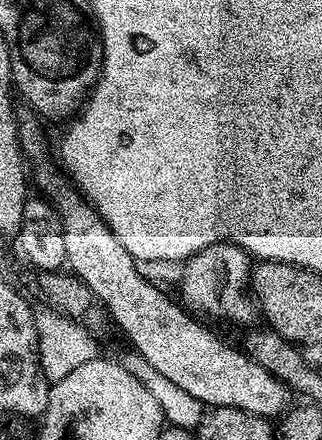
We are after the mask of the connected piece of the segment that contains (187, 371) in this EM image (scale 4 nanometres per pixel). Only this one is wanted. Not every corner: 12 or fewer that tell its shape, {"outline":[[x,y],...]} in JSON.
{"outline":[[20,152],[60,218],[64,259],[158,375],[206,407],[276,419],[283,381],[171,301],[95,204]]}

